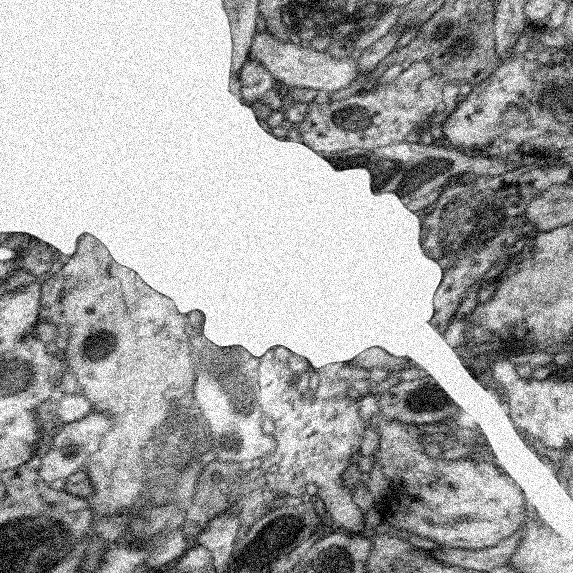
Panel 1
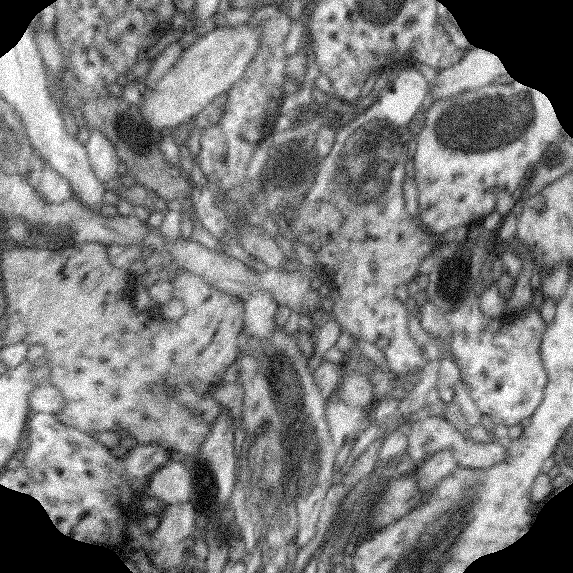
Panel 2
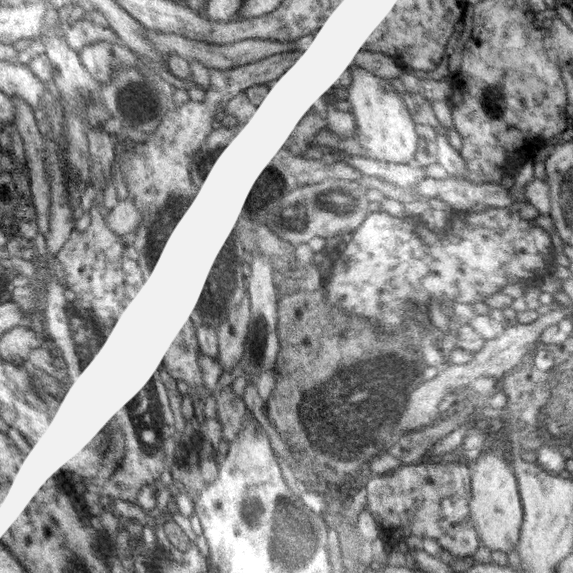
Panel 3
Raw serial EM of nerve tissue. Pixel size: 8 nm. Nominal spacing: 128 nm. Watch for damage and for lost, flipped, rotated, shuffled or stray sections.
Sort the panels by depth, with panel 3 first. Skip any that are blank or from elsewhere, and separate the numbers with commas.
3, 2, 1

